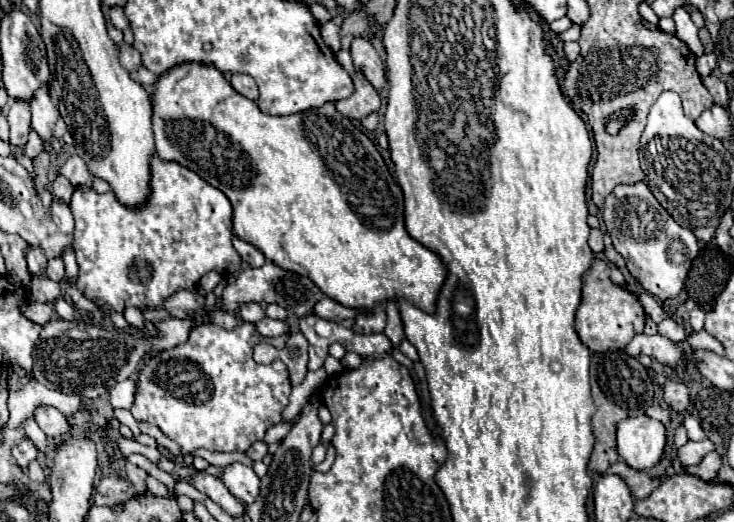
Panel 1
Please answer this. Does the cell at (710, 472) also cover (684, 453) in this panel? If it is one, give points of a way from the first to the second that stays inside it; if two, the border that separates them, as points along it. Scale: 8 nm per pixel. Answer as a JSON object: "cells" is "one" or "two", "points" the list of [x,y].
{"cells":"two","points":[[680,465],[698,466],[698,464],[701,464],[702,460],[708,454],[711,454],[713,451],[715,451]]}

